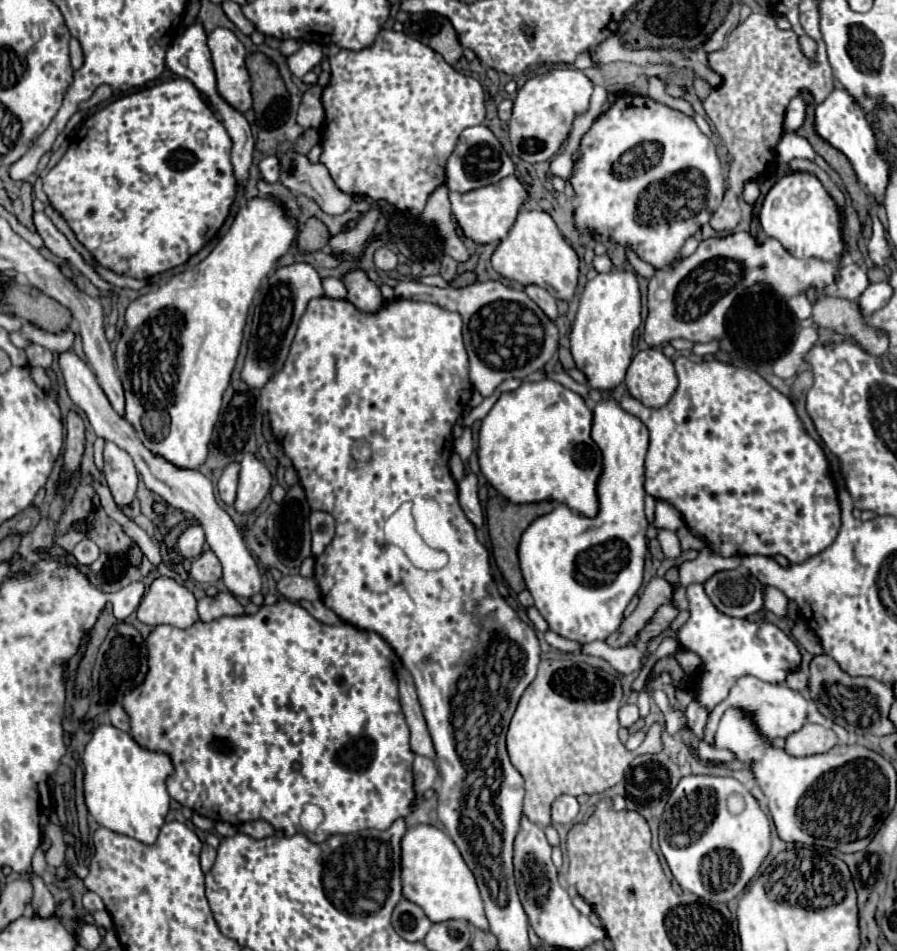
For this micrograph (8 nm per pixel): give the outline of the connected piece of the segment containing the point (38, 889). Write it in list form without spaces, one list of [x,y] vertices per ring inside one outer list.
[[[33,876],[31,884],[33,884],[33,910],[39,916],[53,916],[55,914],[55,900],[53,900],[53,894],[43,884],[41,876]]]

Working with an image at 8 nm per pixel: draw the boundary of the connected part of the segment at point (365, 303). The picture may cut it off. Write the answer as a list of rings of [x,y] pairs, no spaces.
[[[351,270],[341,278],[341,282],[349,290],[347,300],[355,304],[361,312],[377,312],[381,308],[383,298],[379,286],[367,278],[365,270]]]

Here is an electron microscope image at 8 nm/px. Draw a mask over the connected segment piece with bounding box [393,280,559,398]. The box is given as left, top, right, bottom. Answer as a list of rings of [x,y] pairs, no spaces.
[[[399,282],[395,296],[433,302],[459,312],[463,318],[463,342],[469,354],[469,380],[483,398],[491,396],[503,380],[525,380],[543,368],[559,346],[559,328],[523,292],[501,282],[475,282],[465,288],[437,288],[419,282]]]

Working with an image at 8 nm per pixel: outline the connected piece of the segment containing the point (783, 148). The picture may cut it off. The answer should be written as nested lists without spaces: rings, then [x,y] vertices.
[[[785,134],[777,144],[775,152],[777,152],[777,168],[785,168],[793,158],[813,160],[815,156],[811,144],[805,138],[799,138],[799,134]]]

